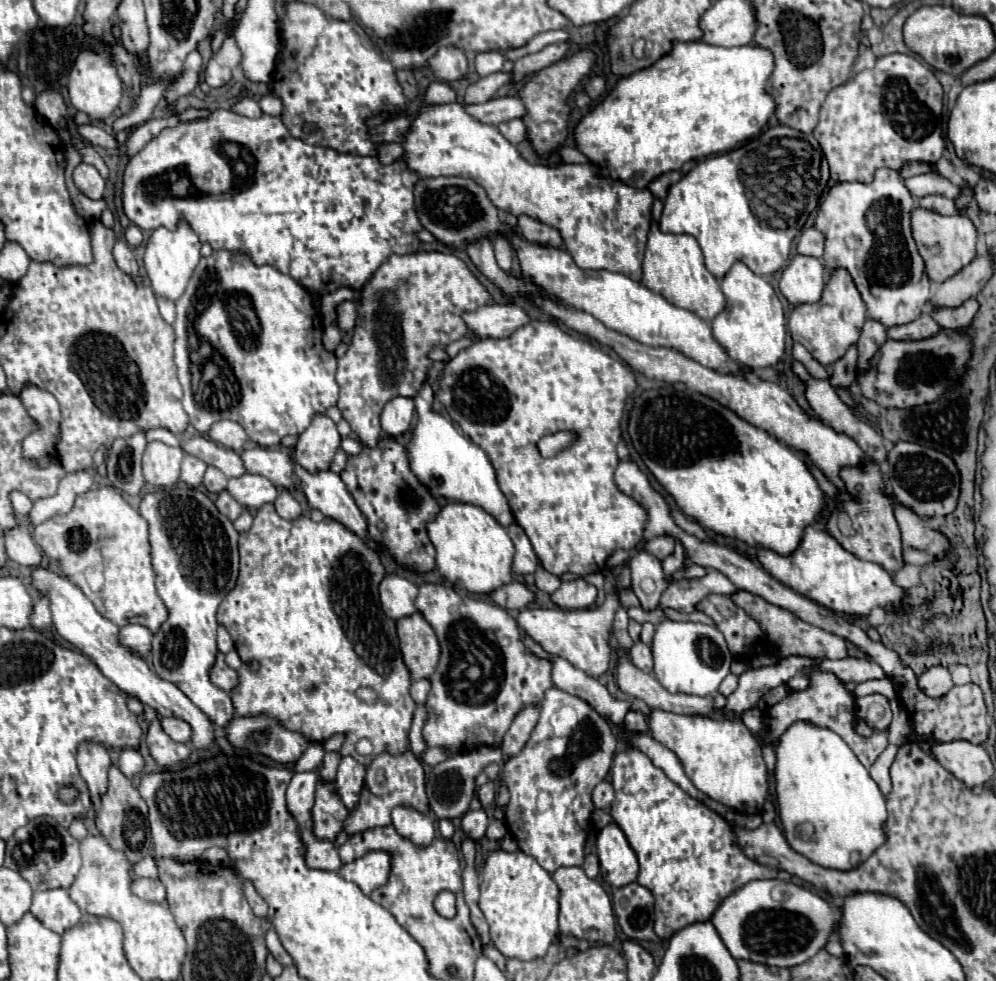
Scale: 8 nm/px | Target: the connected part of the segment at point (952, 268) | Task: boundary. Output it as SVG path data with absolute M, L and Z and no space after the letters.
M916 208L916 212L912 214L912 232L914 232L914 240L920 248L920 254L924 256L926 272L932 282L944 282L944 280L952 278L956 272L962 270L962 266L970 264L976 258L978 232L976 232L972 220L964 214L942 216L932 210Z

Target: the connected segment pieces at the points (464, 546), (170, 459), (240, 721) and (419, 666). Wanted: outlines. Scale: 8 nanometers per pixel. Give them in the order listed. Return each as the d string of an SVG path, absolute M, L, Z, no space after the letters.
M450 502L440 510L440 516L428 524L428 536L436 548L436 566L440 574L472 594L492 594L496 588L512 582L514 544L504 526L488 512L474 504Z
M150 442L142 458L142 472L146 482L150 482L152 486L170 488L180 480L182 458L182 448L172 448L164 442Z
M238 716L230 722L230 726L226 726L226 732L228 740L236 748L262 752L280 764L294 764L310 746L310 740L298 732L286 730L270 716Z
M420 612L398 620L398 640L412 680L430 678L440 658L440 646L432 626L424 620L424 616L420 616Z

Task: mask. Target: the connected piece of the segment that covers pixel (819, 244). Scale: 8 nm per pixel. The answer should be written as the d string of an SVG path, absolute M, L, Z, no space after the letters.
M814 226L804 230L798 242L798 252L804 256L814 256L814 258L822 258L824 254L824 234L820 230L816 230Z

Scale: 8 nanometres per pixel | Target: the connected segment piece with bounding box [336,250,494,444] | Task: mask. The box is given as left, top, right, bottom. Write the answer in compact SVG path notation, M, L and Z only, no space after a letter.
M414 252L406 256L390 256L366 282L360 292L360 306L356 326L352 330L352 342L346 354L338 360L336 382L340 386L338 408L344 420L360 436L362 444L376 444L380 438L380 412L384 404L396 396L416 396L426 382L426 374L432 366L428 358L430 350L446 348L454 340L468 334L468 326L462 320L464 312L474 312L480 306L492 304L492 294L472 274L468 264L454 254L444 252Z

